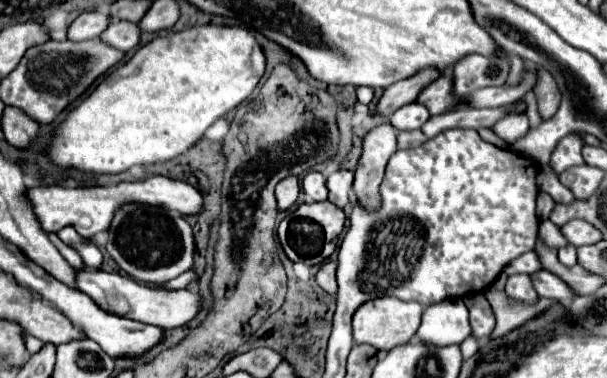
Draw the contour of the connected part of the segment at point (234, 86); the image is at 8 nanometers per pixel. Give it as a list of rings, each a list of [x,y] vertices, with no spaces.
[[[205,24],[205,26],[193,26],[193,28],[185,28],[175,32],[173,36],[163,36],[163,38],[155,38],[153,42],[145,44],[143,48],[139,48],[133,58],[125,64],[121,64],[119,68],[115,68],[93,92],[89,98],[85,98],[79,108],[75,108],[67,120],[59,126],[57,136],[51,142],[51,160],[61,168],[75,168],[87,174],[117,174],[123,170],[129,170],[135,164],[153,164],[153,162],[165,162],[165,160],[173,160],[177,156],[181,156],[183,152],[187,152],[193,144],[197,144],[201,140],[201,136],[205,134],[205,130],[219,120],[223,114],[227,114],[229,110],[233,110],[235,106],[239,106],[259,84],[261,76],[265,74],[265,66],[267,66],[267,58],[265,52],[261,48],[261,44],[255,40],[255,36],[243,28],[243,26],[215,26],[215,24]]]

